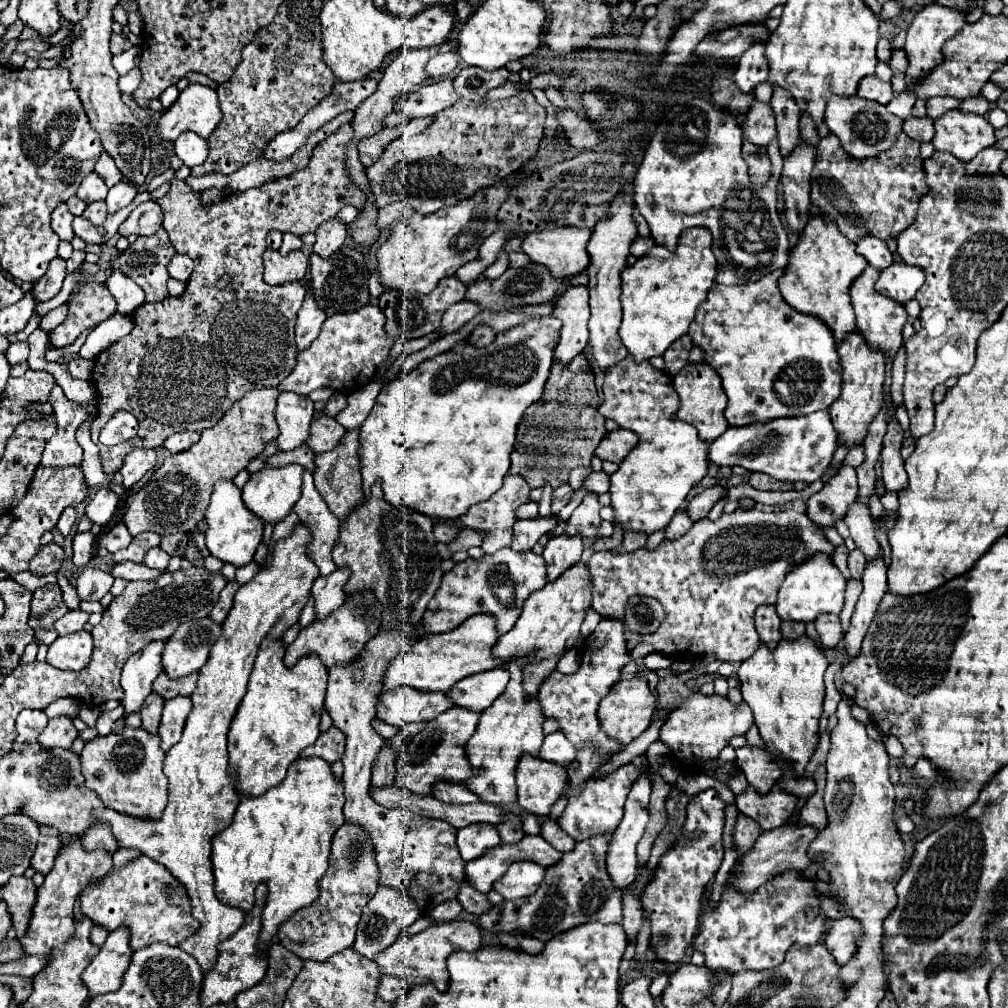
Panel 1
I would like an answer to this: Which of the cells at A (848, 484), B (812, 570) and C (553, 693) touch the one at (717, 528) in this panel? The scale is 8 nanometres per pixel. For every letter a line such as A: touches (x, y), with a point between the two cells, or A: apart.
A: touches (810, 518)
B: touches (798, 565)
C: touches (612, 618)

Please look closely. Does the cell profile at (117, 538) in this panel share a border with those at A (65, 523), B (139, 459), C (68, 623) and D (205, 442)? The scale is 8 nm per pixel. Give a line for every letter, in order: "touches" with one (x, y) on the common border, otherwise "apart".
A: apart
B: apart
C: apart
D: touches (127, 529)

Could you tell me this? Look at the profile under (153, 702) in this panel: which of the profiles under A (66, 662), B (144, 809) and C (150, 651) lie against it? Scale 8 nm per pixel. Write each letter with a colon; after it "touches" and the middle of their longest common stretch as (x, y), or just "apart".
A: apart
B: touches (148, 732)
C: touches (144, 701)

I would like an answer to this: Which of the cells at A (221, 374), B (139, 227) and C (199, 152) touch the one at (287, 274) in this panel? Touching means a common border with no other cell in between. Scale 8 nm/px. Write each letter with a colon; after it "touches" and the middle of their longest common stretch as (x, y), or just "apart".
A: touches (267, 282)
B: apart
C: apart

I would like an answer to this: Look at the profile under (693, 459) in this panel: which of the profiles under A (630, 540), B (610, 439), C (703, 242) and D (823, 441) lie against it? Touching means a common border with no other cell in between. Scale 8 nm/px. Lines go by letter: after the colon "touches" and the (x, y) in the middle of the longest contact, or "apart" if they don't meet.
A: touches (637, 532)
B: touches (635, 446)
C: touches (637, 361)
D: touches (707, 454)

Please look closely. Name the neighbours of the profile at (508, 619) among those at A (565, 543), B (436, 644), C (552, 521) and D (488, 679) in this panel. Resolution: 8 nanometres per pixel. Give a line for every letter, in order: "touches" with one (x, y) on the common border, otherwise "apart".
A: touches (545, 567)
B: touches (468, 619)
C: touches (519, 551)
D: apart

